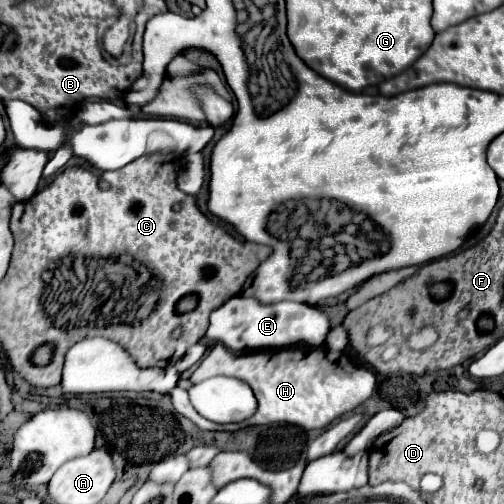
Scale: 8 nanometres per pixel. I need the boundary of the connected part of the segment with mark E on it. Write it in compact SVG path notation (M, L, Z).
M236 295L212 311L206 337L222 343L233 353L243 353L255 349L257 351L264 348L265 350L277 349L296 343L308 343L312 347L320 347L324 345L328 331L330 331L328 317L316 307L294 303L294 301L280 301L280 303L264 305L256 301L254 297Z

